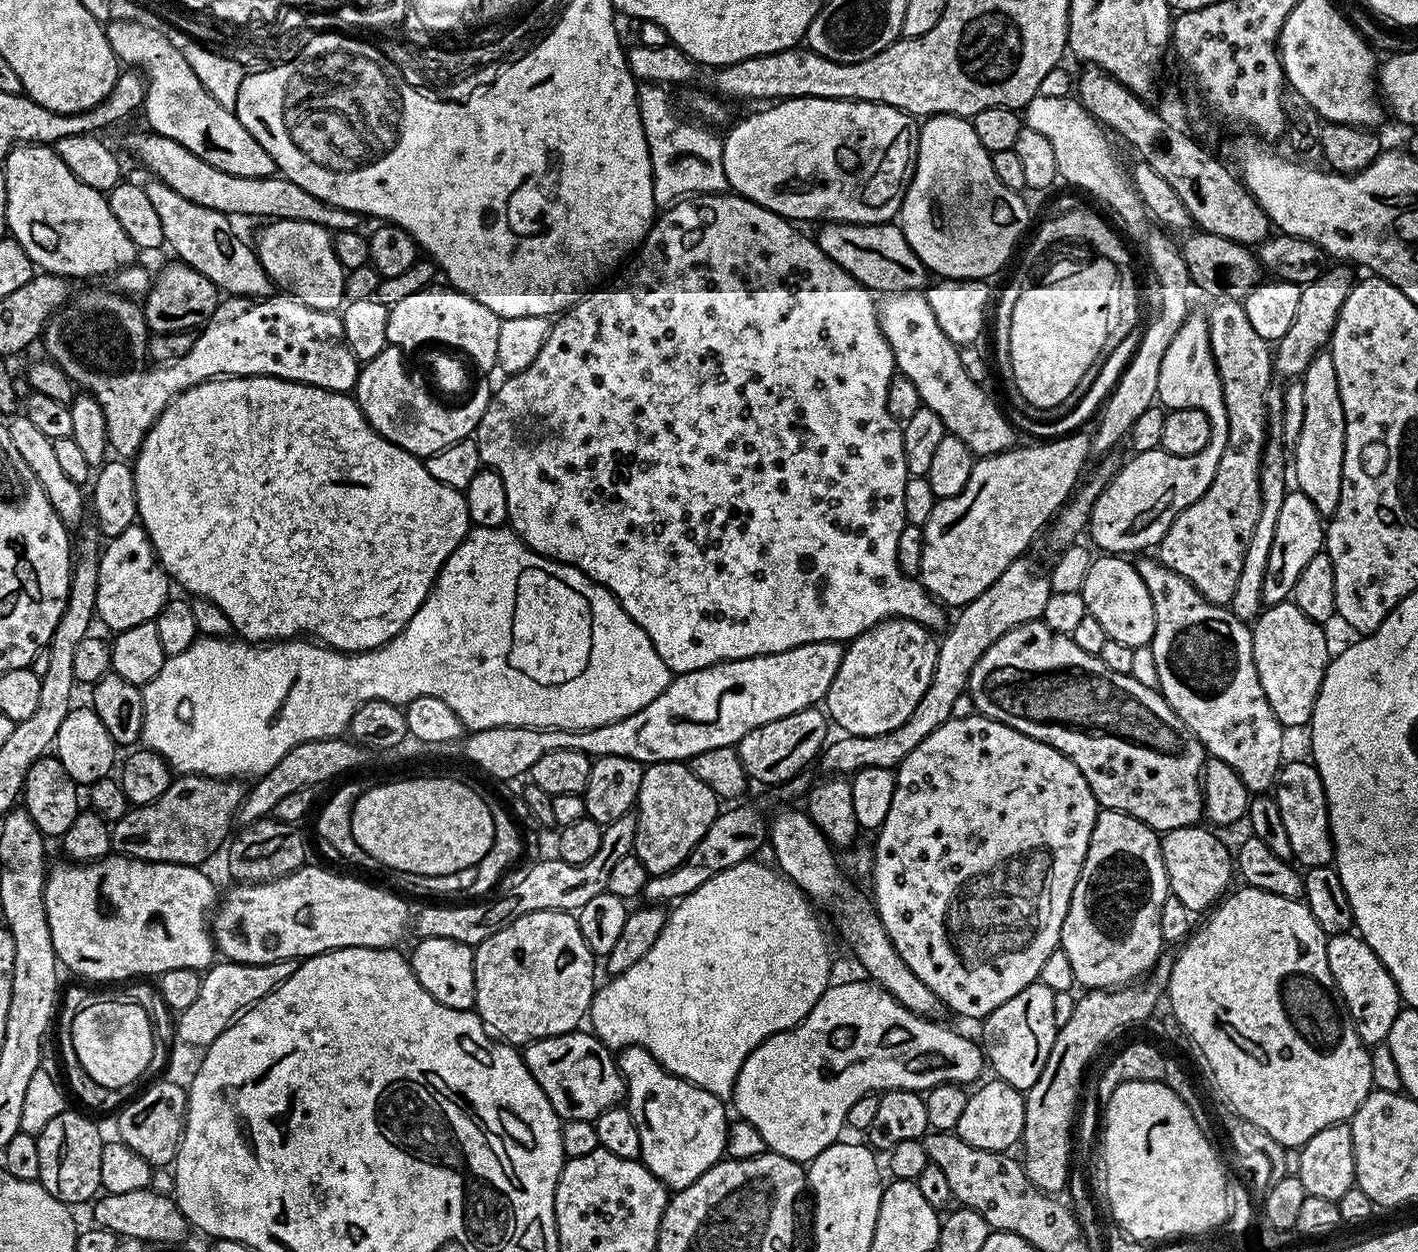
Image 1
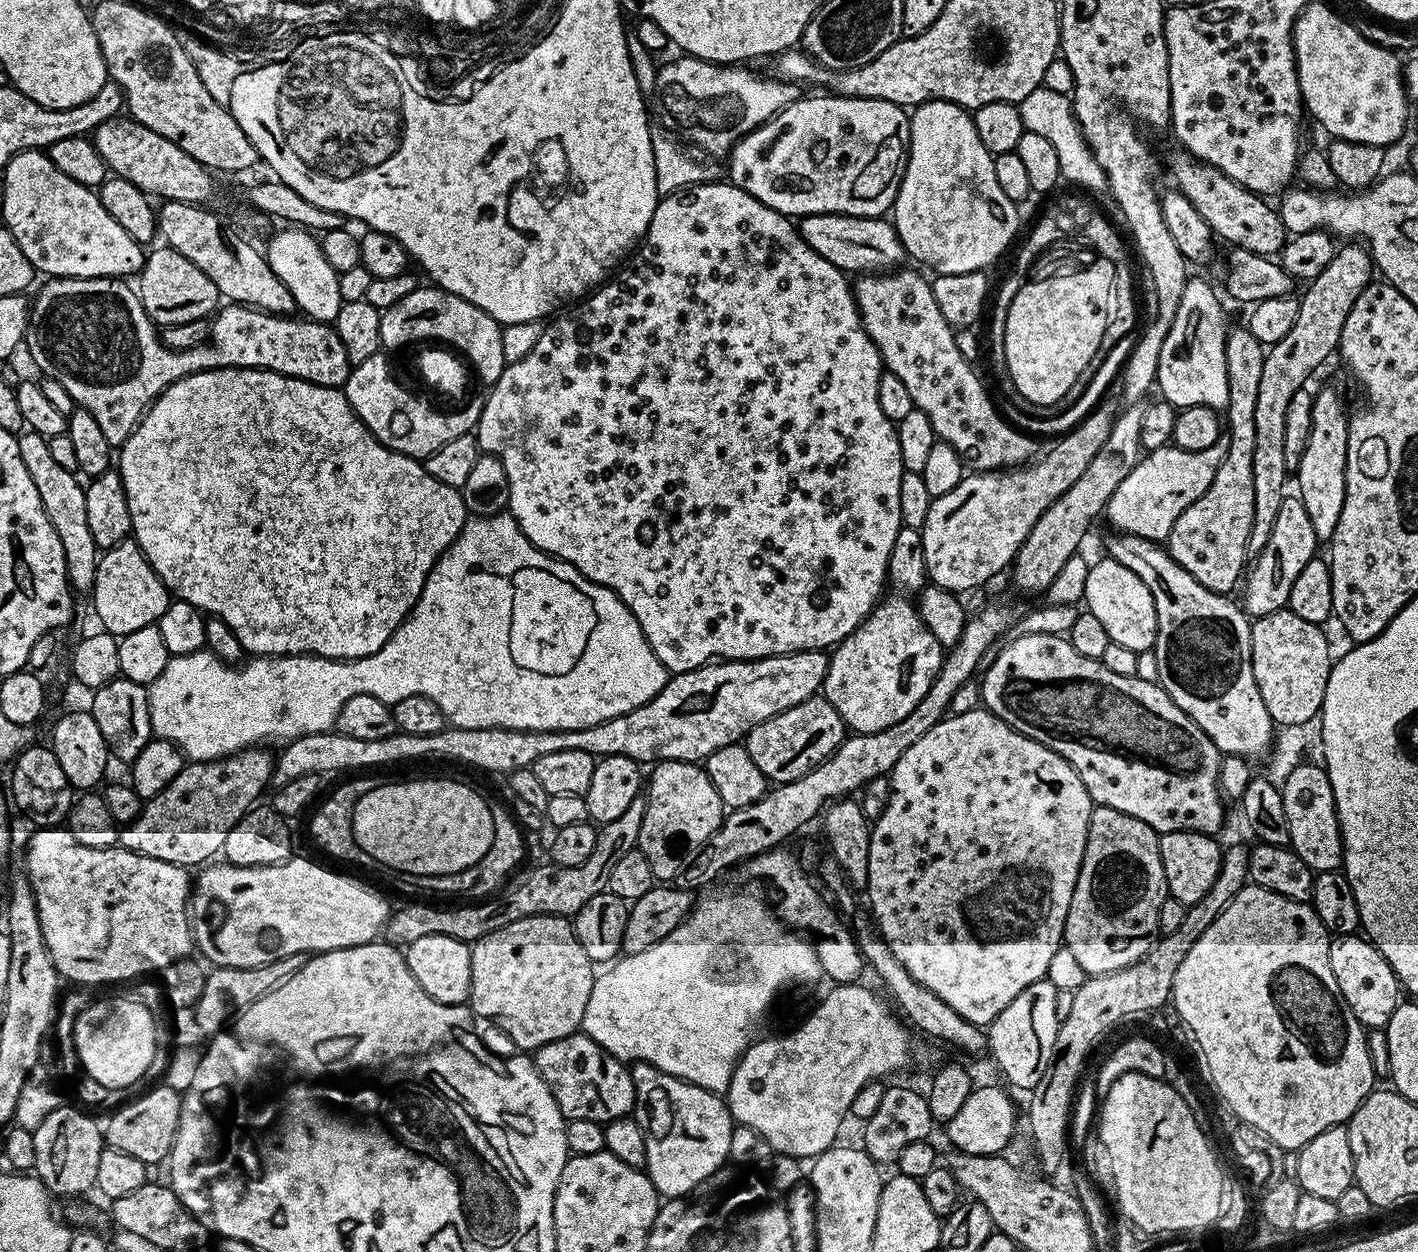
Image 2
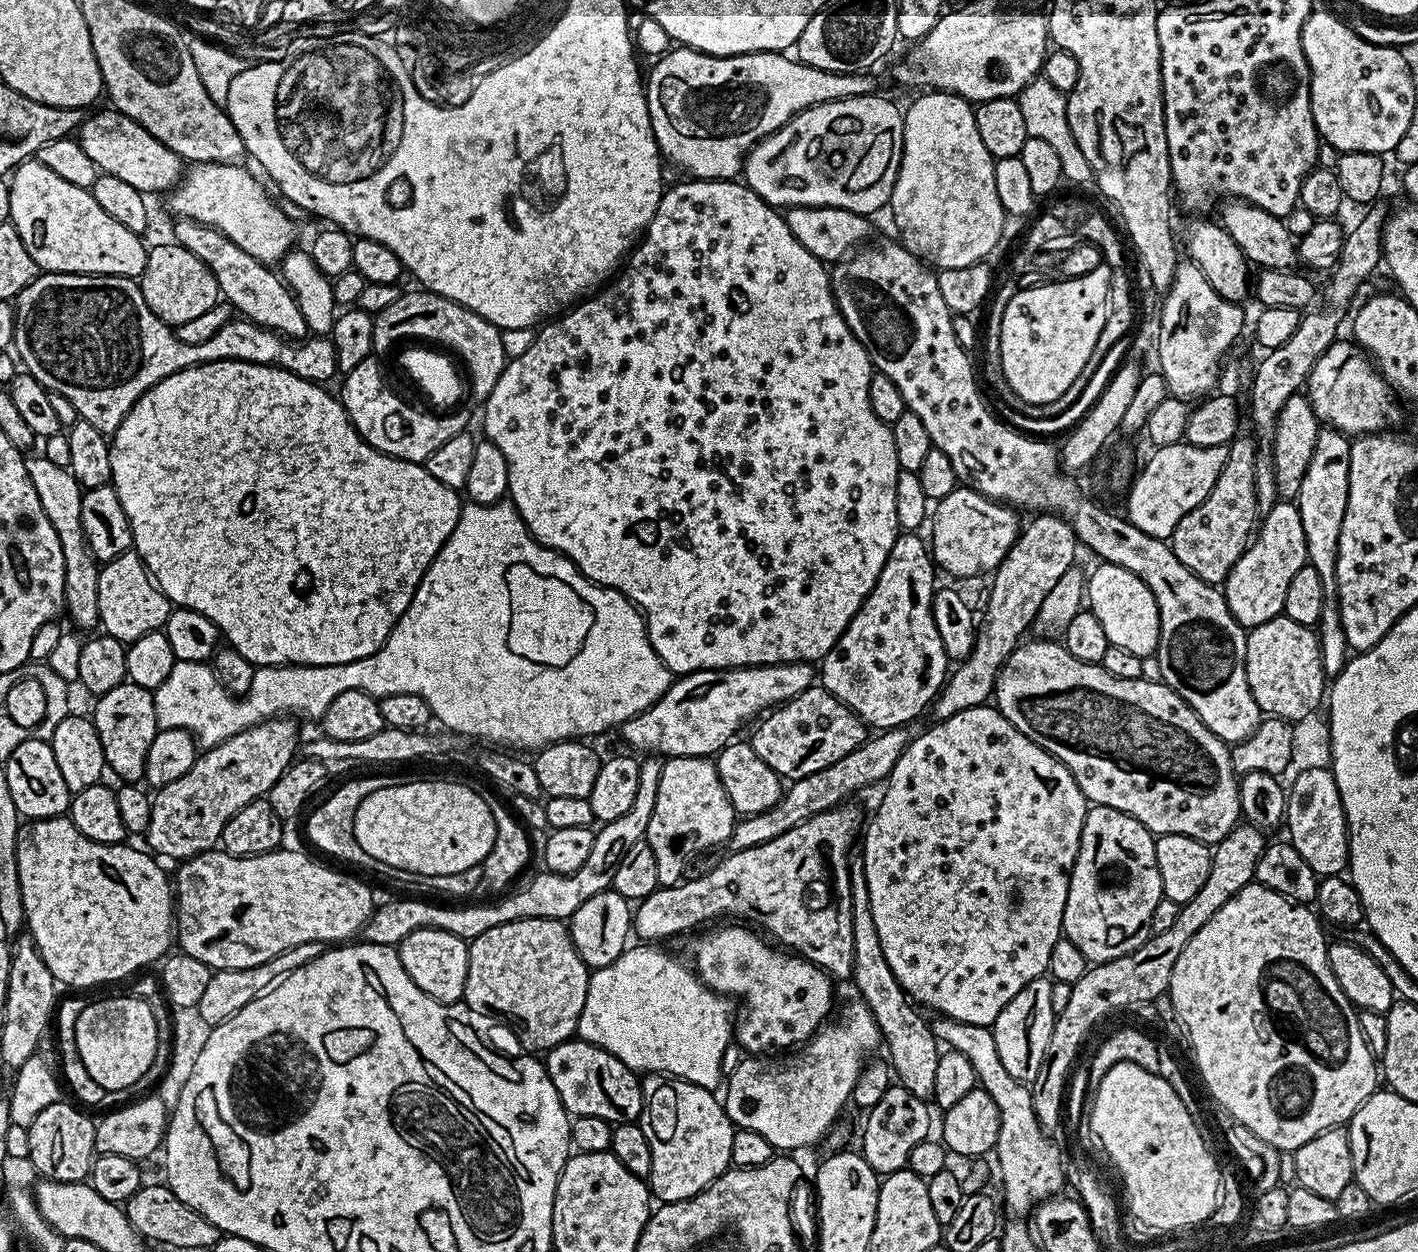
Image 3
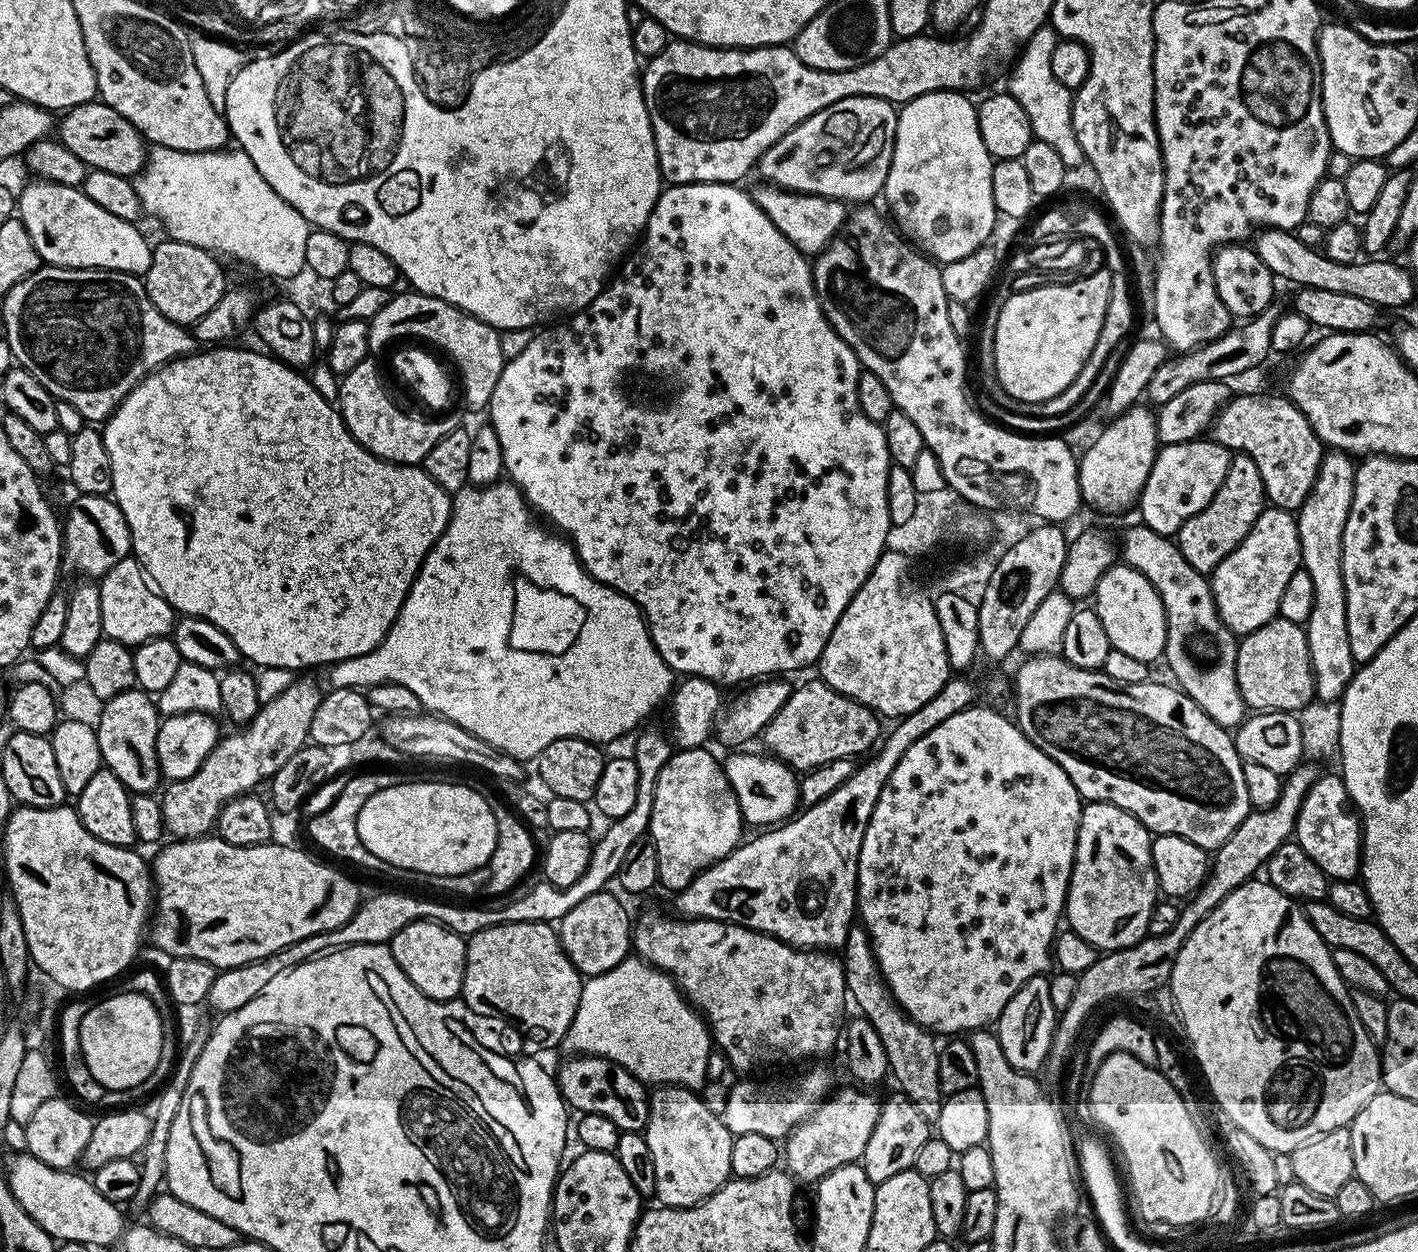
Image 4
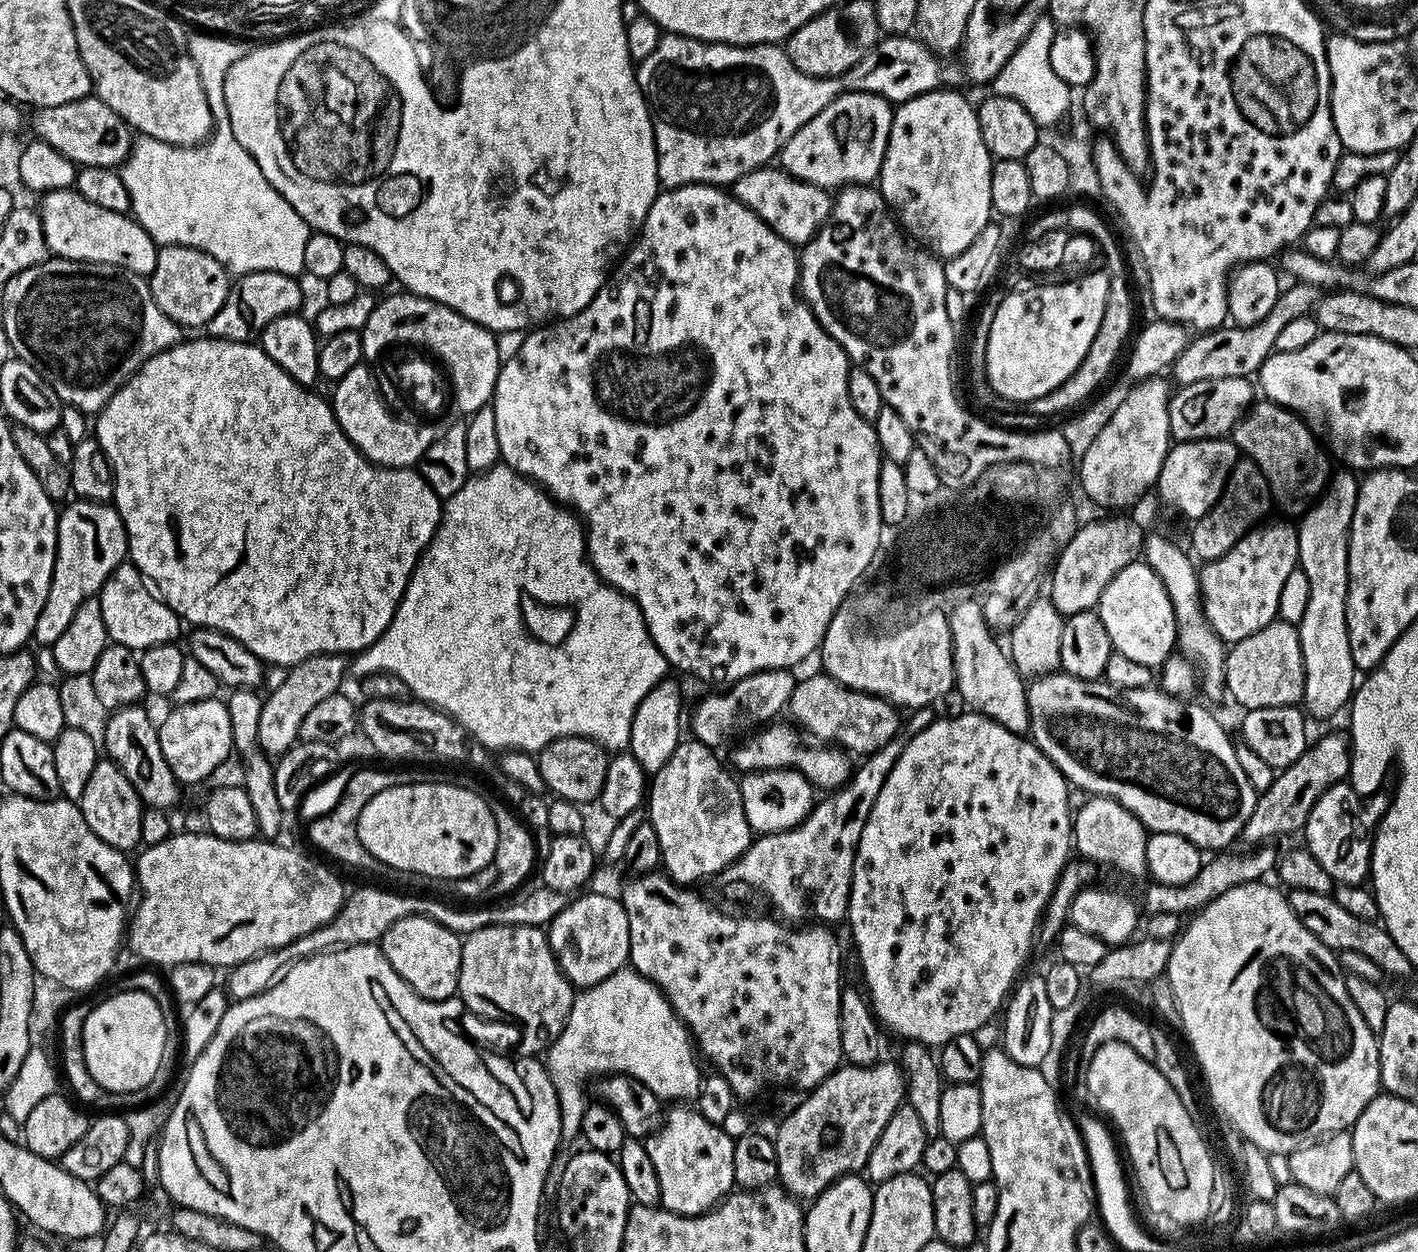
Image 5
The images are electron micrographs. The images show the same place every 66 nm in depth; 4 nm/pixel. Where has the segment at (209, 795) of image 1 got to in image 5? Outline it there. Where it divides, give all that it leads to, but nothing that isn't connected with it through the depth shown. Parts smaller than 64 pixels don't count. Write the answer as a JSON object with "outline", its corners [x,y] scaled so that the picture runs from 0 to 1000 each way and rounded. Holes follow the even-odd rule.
{"outline":[[[226,521],[225,524],[216,526],[201,536],[199,548],[192,550],[190,556],[185,557],[185,573],[182,573],[182,589],[190,605],[197,605],[205,600],[212,591],[212,581],[216,575],[216,570],[219,570],[224,561],[238,555],[243,539],[245,541],[246,537],[246,525],[238,521]]]}

